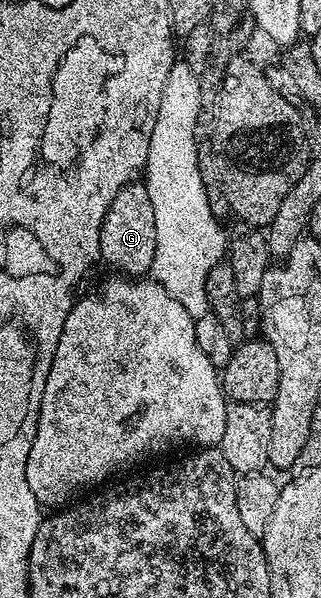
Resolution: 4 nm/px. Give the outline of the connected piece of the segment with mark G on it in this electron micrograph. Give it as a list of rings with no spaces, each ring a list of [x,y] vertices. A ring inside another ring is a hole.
[[[144,182],[123,186],[123,190],[111,198],[111,206],[107,206],[107,214],[101,223],[99,242],[100,259],[106,260],[114,268],[114,273],[126,278],[145,278],[152,273],[155,262],[155,209],[151,207],[151,194],[147,194]]]

